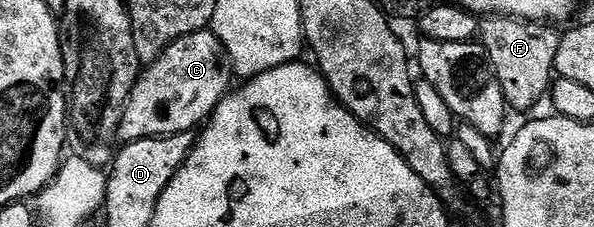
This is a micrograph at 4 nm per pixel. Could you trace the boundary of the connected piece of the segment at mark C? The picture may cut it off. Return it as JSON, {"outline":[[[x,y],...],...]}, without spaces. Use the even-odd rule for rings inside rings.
{"outline":[[[205,28],[199,33],[180,38],[176,43],[169,45],[151,65],[141,70],[124,109],[122,122],[118,128],[119,138],[123,142],[139,141],[149,137],[167,137],[173,133],[189,133],[197,130],[213,113],[214,108],[222,102],[222,98],[231,92],[230,77],[232,78],[232,66],[230,58],[226,55],[226,45],[220,43],[220,39],[213,31]]]}

